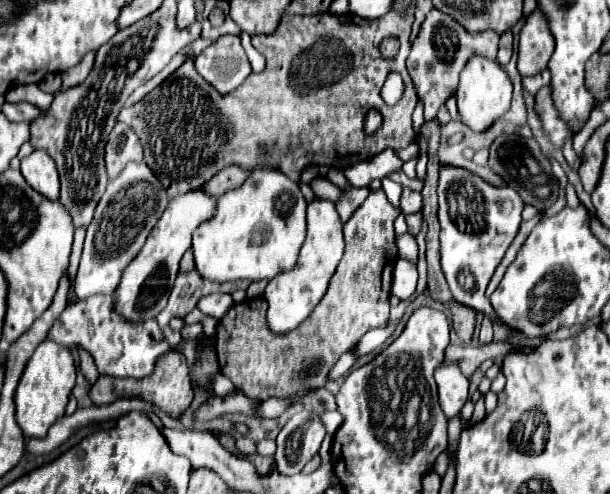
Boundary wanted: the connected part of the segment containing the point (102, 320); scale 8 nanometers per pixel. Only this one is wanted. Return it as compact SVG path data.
M107 295L79 299L77 303L67 305L49 329L47 339L65 347L85 347L93 355L99 373L113 377L145 377L153 371L155 359L169 349L157 321L131 323L123 319L113 311L113 297Z

